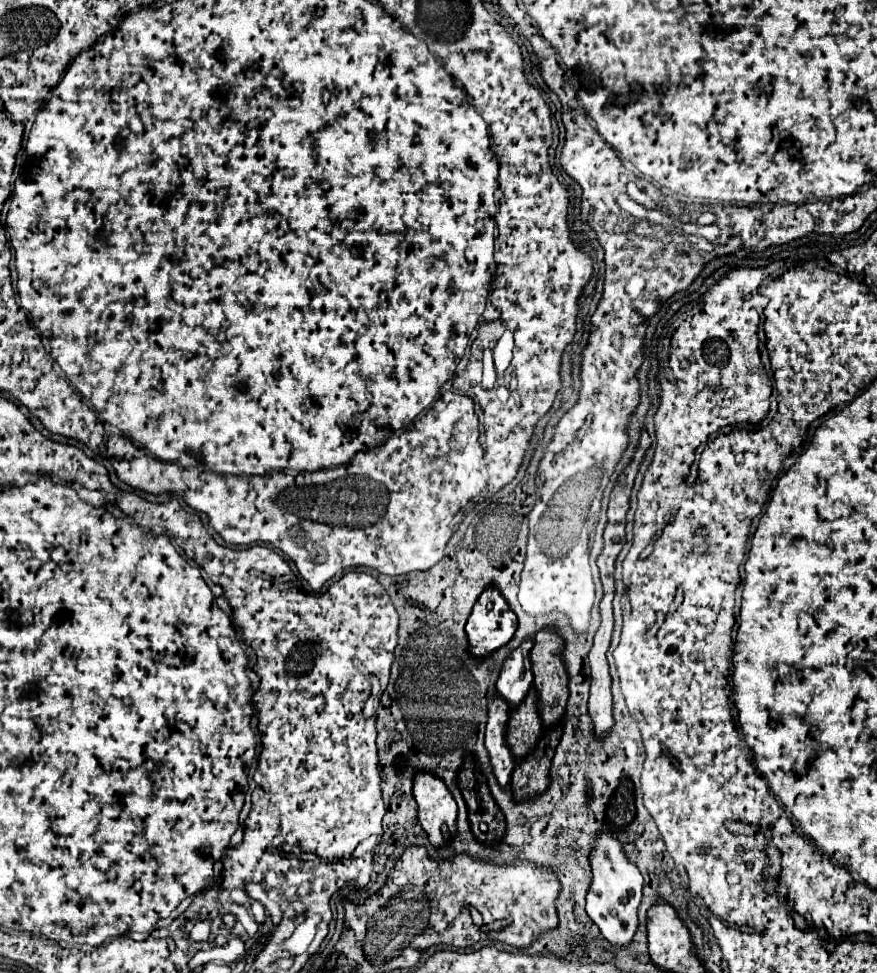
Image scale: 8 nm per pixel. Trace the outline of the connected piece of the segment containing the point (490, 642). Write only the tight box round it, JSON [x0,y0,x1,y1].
[465,589,517,659]

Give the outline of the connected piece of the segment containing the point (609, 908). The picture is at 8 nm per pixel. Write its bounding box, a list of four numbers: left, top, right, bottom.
[587,833,643,947]

